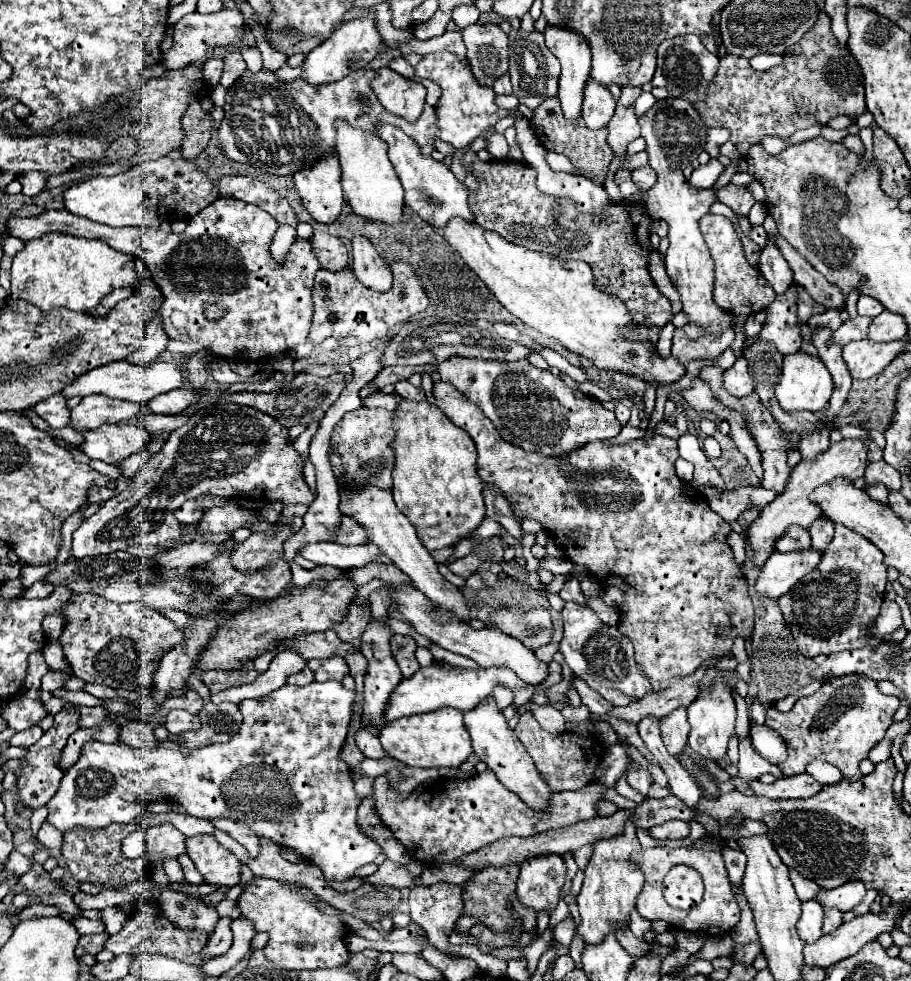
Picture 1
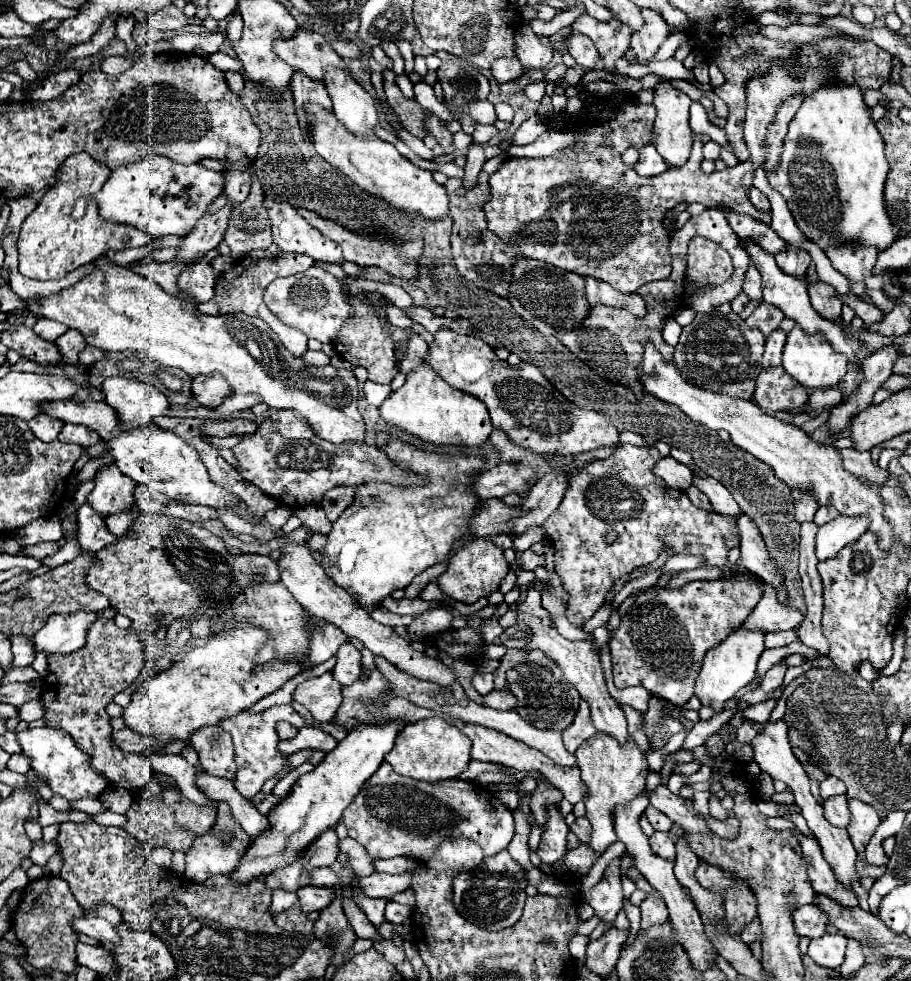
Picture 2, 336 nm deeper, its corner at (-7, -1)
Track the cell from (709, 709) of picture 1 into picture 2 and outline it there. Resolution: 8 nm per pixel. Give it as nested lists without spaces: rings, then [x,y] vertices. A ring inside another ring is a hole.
[[[737,628],[727,636],[727,640],[723,640],[723,644],[711,648],[703,660],[695,684],[695,696],[701,700],[701,704],[713,708],[715,714],[723,712],[725,702],[755,678],[755,668],[761,652],[763,652],[763,632],[743,632],[743,628]]]

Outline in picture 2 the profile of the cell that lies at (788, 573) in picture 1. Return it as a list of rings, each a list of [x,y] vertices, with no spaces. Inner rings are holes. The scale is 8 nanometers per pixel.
[[[839,516],[829,524],[823,524],[817,532],[817,560],[829,560],[839,554],[839,550],[855,542],[863,532],[867,532],[867,520],[863,516]]]

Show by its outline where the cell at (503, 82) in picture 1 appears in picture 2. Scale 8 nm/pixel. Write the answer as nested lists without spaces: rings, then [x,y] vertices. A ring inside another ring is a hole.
[[[497,60],[491,66],[491,74],[495,76],[497,82],[515,82],[523,76],[523,66],[519,64],[519,60]]]

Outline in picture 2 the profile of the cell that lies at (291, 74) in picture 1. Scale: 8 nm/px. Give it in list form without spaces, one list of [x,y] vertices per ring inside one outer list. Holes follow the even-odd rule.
[[[299,30],[295,38],[279,42],[275,52],[279,52],[281,60],[291,64],[295,70],[301,70],[311,80],[323,80],[327,66],[347,70],[343,58],[325,42],[323,34],[319,32]]]

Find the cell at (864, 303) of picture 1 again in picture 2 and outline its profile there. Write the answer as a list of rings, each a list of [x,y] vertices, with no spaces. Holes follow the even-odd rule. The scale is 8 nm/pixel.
[[[831,248],[827,252],[835,270],[853,282],[865,282],[875,268],[875,248]]]

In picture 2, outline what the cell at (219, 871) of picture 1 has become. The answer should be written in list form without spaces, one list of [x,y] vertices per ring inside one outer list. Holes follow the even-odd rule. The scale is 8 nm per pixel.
[[[219,802],[217,820],[215,820],[211,832],[207,832],[205,836],[195,838],[195,844],[193,844],[191,852],[187,852],[185,876],[193,882],[205,882],[207,878],[211,878],[215,874],[231,874],[233,870],[237,870],[239,860],[245,856],[249,844],[251,844],[251,838],[245,834],[241,824],[237,824],[237,820],[233,820],[233,816],[229,812],[229,806],[225,802]]]

